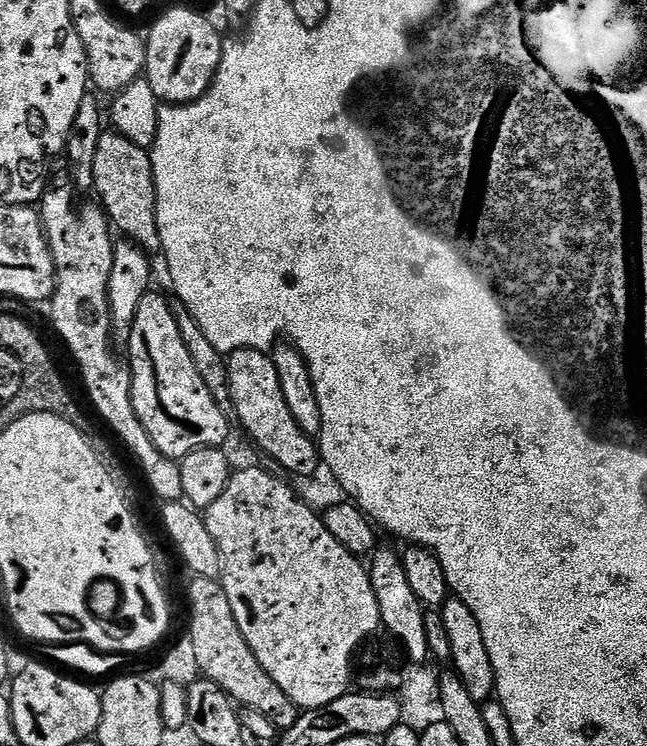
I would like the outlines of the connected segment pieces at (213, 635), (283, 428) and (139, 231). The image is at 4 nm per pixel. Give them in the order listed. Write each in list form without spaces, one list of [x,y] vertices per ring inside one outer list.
[[[196,576],[193,581],[188,588],[188,608],[192,611],[190,639],[194,644],[193,654],[197,660],[199,675],[203,679],[213,680],[241,709],[258,710],[258,714],[270,718],[277,730],[294,726],[300,718],[301,709],[297,708],[296,703],[280,689],[278,682],[274,682],[274,678],[270,678],[270,674],[262,670],[258,658],[254,658],[254,650],[250,650],[246,638],[242,638],[242,630],[238,630],[238,622],[234,622],[234,610],[230,610],[230,598],[226,598],[223,583],[211,576]]]
[[[243,348],[227,353],[226,381],[231,392],[230,402],[236,407],[240,424],[252,435],[252,440],[268,456],[273,456],[288,472],[299,478],[313,476],[322,463],[317,441],[298,426],[286,404],[278,370],[271,355],[259,348]]]
[[[114,130],[103,131],[94,158],[94,190],[113,227],[150,253],[160,252],[157,204],[149,151]]]

